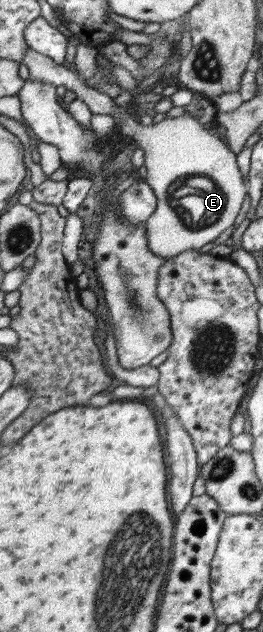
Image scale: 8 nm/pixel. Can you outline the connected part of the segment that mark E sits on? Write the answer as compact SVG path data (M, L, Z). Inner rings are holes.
M28 47L25 55L23 56L23 63L29 68L29 78L34 80L39 80L41 83L50 83L55 87L57 86L65 86L67 90L74 91L77 95L77 98L82 99L88 106L93 114L111 114L115 116L117 123L119 124L119 130L122 133L130 134L132 138L137 142L140 148L144 151L144 166L148 169L146 172L146 183L150 186L150 189L154 191L154 194L157 198L157 207L156 211L150 216L150 219L145 223L146 229L146 238L148 241L148 248L150 252L153 252L156 256L161 256L162 258L172 259L174 256L178 256L178 254L182 252L186 252L187 250L199 250L204 244L208 244L208 242L213 242L226 230L234 225L236 218L238 218L238 214L240 214L240 210L242 210L242 204L244 204L244 198L246 198L247 194L247 186L245 178L242 176L240 170L237 166L237 154L234 154L230 147L228 147L227 143L224 141L224 138L220 137L212 127L207 128L202 125L201 119L195 119L194 117L190 117L187 115L180 115L176 118L165 118L162 121L158 122L154 125L142 125L140 120L134 113L132 113L132 109L129 106L117 106L113 99L92 87L82 83L78 76L74 71L70 71L68 67L64 64L58 64L54 62L49 56L44 56L32 48Z

